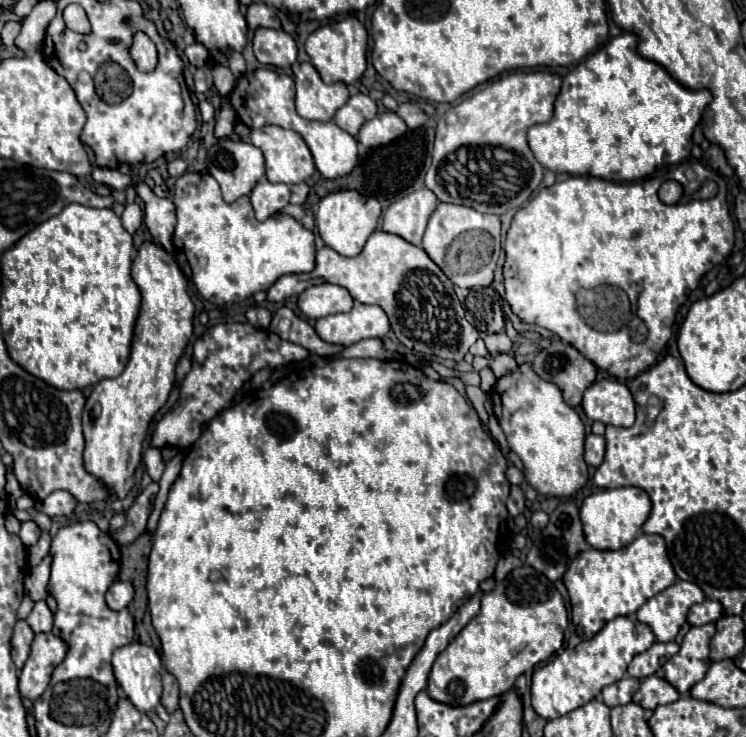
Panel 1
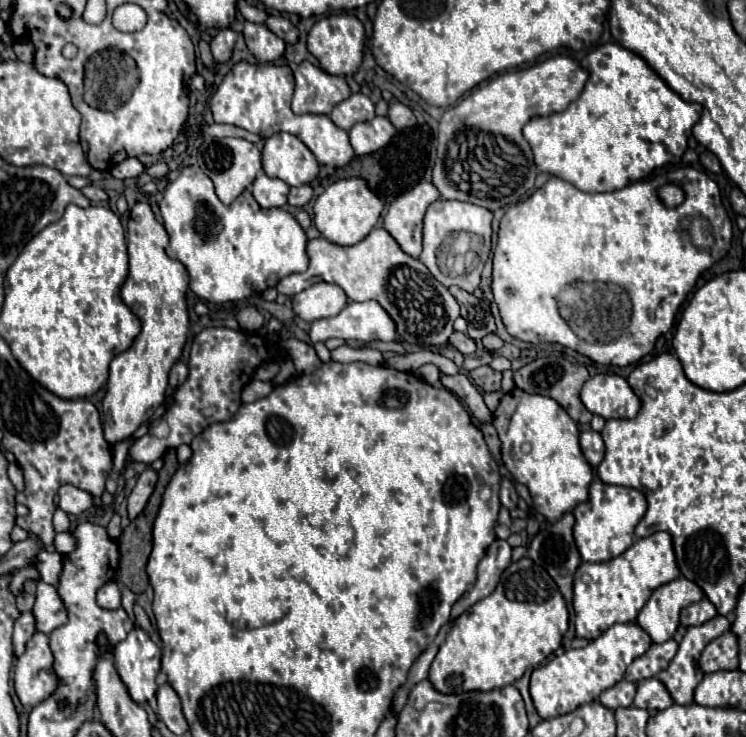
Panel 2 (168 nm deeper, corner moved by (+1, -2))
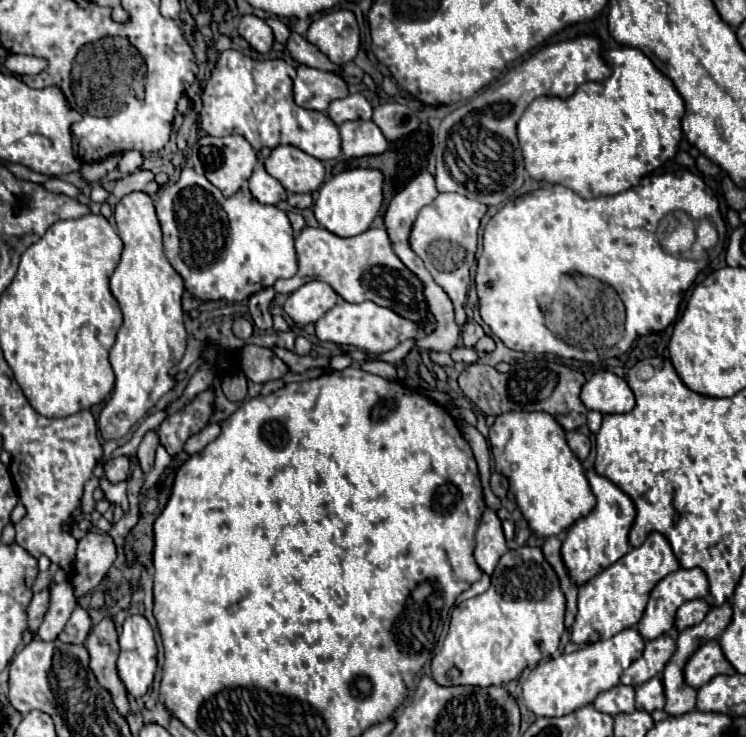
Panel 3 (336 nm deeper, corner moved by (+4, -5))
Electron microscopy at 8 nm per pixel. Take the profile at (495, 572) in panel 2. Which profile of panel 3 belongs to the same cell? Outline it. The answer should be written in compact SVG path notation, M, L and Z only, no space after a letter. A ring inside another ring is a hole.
M491 509L483 511L475 541L477 541L477 545L475 545L475 561L485 573L491 575L493 569L497 567L501 555L507 551L501 521L499 521L495 511L491 511Z

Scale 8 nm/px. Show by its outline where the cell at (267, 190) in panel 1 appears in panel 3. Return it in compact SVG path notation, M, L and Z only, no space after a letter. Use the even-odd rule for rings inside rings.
M261 163L255 167L253 175L249 177L249 189L257 201L267 205L277 205L279 201L287 199L287 191L283 189L283 185L277 179L273 179Z

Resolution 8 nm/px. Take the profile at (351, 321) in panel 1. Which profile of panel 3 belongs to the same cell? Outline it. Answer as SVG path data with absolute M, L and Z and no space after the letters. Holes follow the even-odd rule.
M343 299L337 301L333 309L329 309L317 323L315 323L315 333L321 341L333 341L339 345L353 345L357 349L365 349L371 353L383 353L395 349L399 343L405 339L411 339L417 335L421 327L413 323L411 319L405 319L397 315L395 311L389 311L387 307L381 307L373 301L363 301L363 303L347 303Z

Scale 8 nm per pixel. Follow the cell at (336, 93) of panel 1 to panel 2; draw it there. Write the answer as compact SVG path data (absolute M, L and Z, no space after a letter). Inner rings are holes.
M302 62L294 76L296 88L292 98L292 110L296 114L328 114L336 104L340 104L340 100L346 100L350 96L350 88L342 76L330 76L322 72L318 66L312 66L310 62Z

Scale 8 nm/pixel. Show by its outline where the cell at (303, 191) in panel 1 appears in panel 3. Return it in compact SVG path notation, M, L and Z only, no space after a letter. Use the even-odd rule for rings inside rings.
M289 193L287 203L289 203L291 207L295 207L295 209L307 209L307 207L313 205L313 197L311 197L309 193L301 193L301 195L297 195L297 193Z

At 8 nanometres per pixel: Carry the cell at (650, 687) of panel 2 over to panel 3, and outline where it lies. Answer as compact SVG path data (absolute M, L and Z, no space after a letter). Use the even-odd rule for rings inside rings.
M653 677L653 679L645 681L643 685L637 685L635 687L635 701L637 701L637 709L649 711L649 713L655 709L663 709L665 693L663 693L661 677Z

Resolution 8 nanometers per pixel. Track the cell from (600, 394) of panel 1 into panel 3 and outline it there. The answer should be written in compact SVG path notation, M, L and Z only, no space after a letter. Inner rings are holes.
M609 371L595 373L583 385L581 401L599 413L629 413L635 407L635 395L627 381Z

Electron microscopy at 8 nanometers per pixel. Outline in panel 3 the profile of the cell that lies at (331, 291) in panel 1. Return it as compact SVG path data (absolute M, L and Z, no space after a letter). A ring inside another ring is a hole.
M313 279L287 297L283 311L297 325L307 325L319 321L337 303L337 299L339 295L325 281Z

